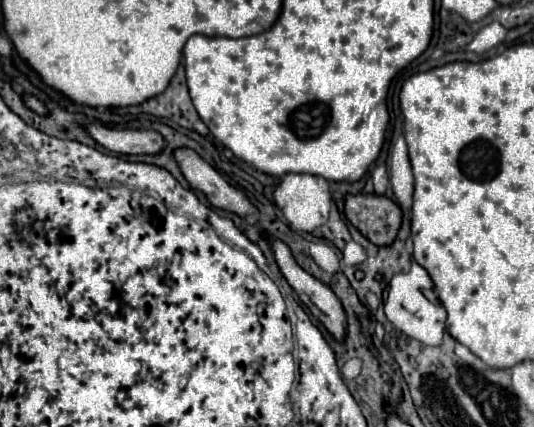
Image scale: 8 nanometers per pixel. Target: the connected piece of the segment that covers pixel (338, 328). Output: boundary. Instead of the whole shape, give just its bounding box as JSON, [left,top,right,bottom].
[272,240,346,342]

